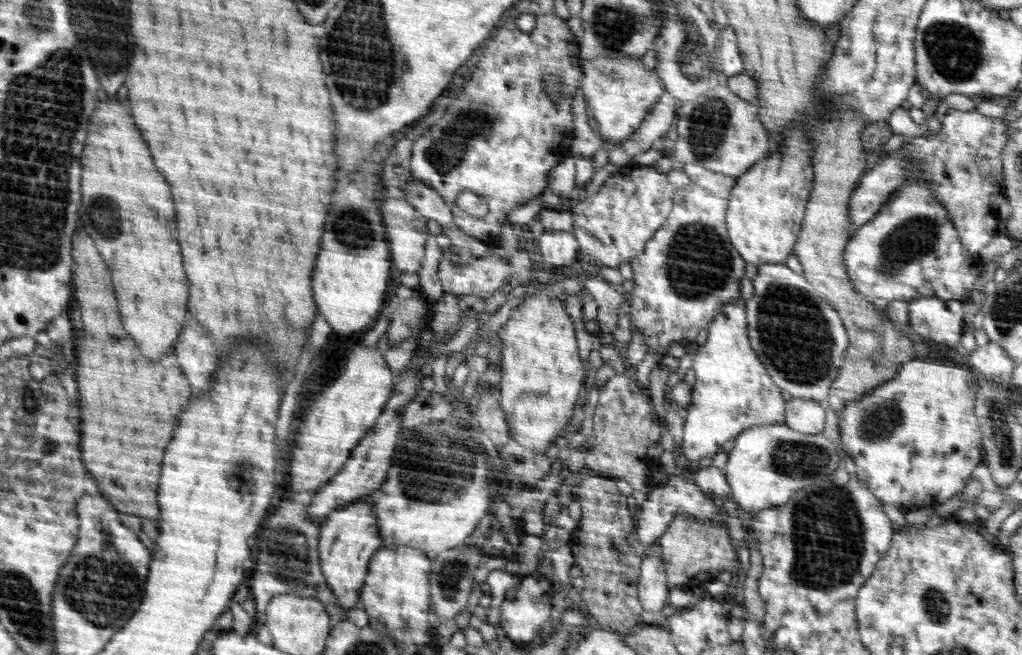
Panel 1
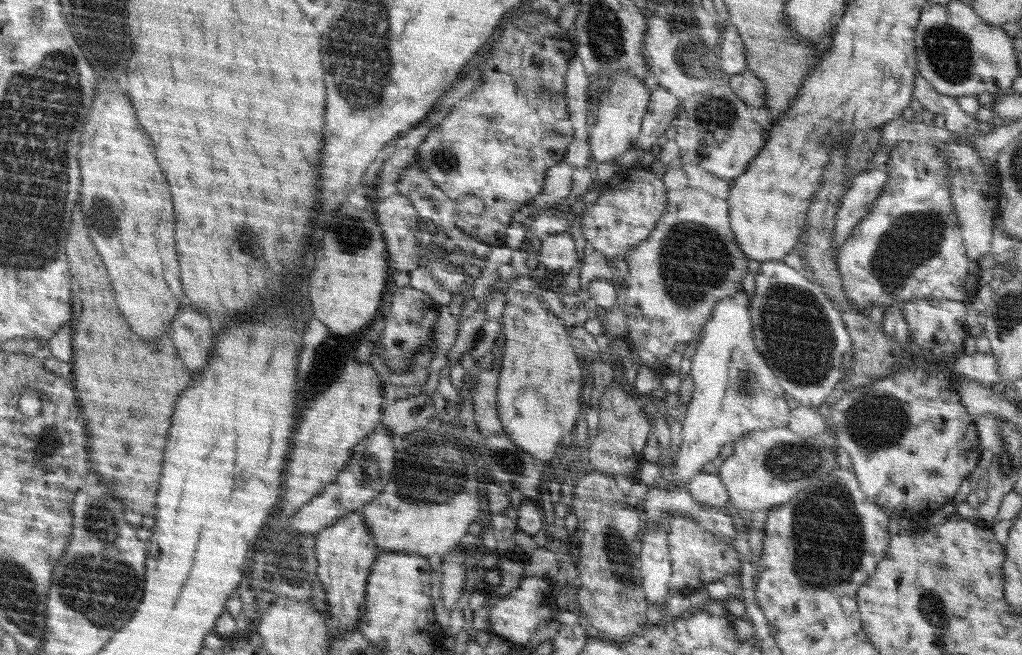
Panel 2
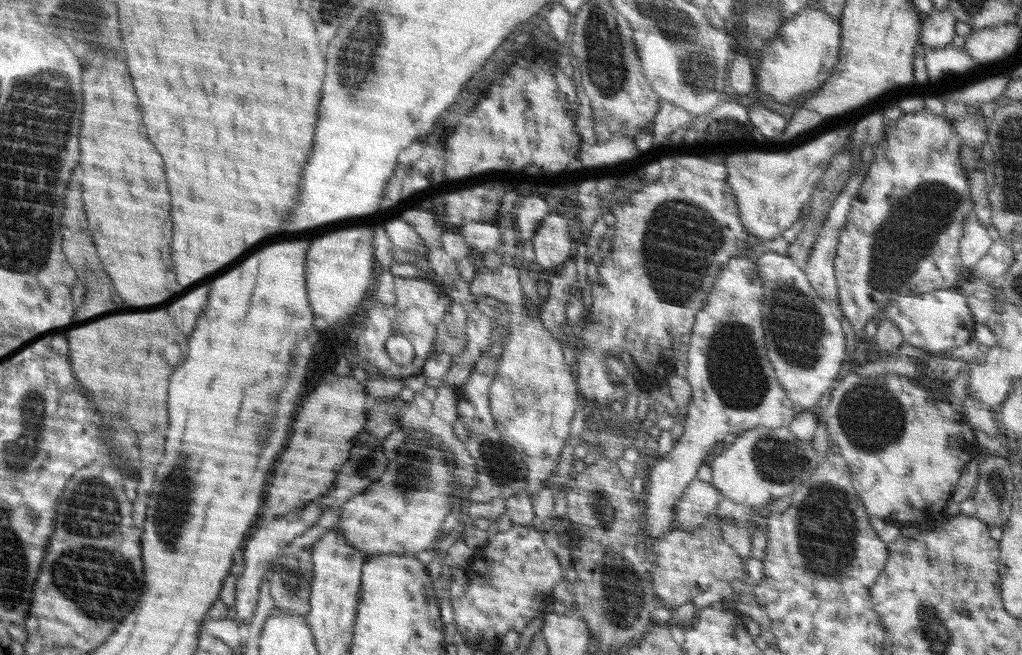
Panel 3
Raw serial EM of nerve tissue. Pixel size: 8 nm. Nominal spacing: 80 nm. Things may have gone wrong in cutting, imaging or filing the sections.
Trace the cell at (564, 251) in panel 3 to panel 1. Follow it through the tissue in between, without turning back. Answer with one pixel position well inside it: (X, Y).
(558, 248)

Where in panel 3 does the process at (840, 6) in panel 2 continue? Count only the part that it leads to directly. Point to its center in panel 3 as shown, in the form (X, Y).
(803, 56)

